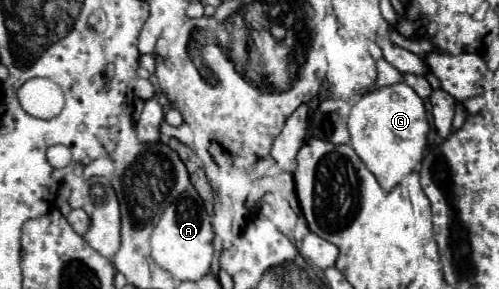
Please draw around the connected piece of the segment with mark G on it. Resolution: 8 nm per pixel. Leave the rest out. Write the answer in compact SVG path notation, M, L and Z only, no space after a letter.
M407 83L377 87L363 93L349 113L351 147L377 177L383 189L393 189L421 163L430 128L423 99Z

